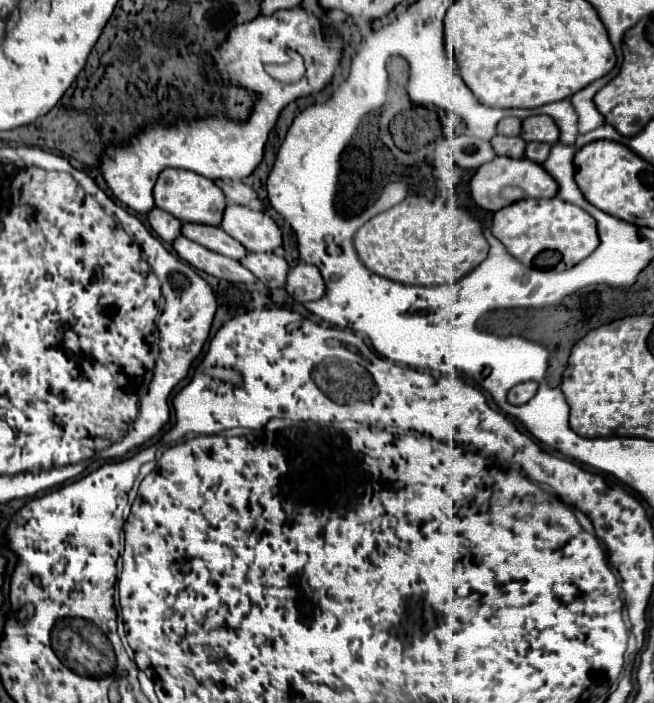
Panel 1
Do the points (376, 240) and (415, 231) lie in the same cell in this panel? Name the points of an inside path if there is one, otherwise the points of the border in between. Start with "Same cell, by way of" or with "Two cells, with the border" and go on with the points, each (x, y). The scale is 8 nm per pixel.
Same cell, by way of (393, 236), (397, 228)

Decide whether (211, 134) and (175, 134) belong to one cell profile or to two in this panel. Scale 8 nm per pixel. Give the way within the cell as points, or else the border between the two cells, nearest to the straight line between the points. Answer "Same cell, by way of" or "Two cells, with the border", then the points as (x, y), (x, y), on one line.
Same cell, by way of (193, 132)

